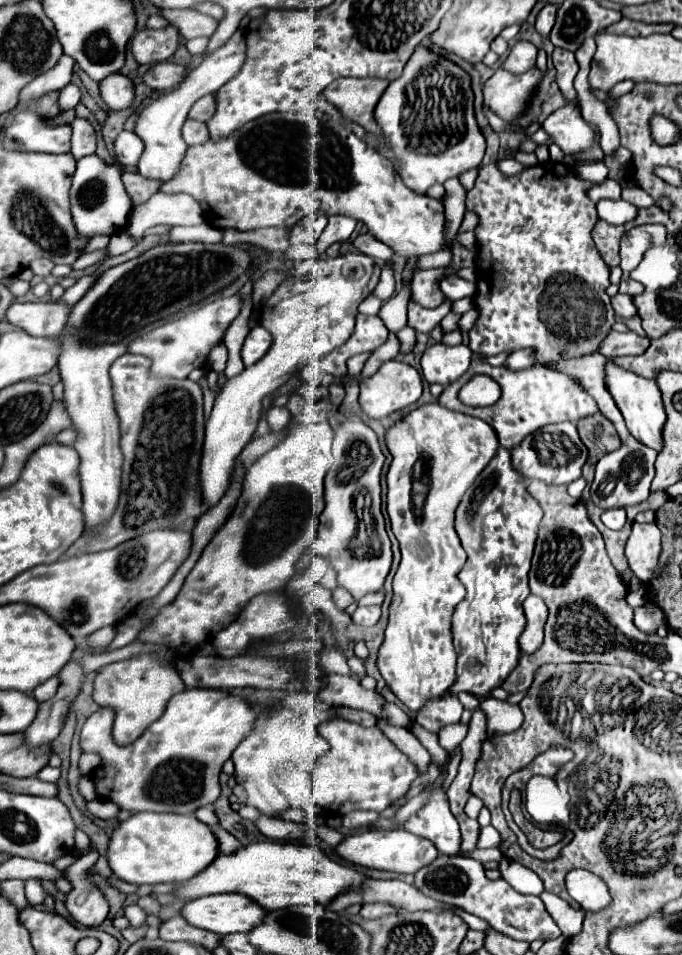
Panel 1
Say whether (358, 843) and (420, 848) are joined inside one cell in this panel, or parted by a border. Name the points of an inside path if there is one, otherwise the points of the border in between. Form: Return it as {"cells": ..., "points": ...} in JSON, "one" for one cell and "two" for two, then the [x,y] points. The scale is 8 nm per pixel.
{"cells":"one","points":[[375,843]]}

